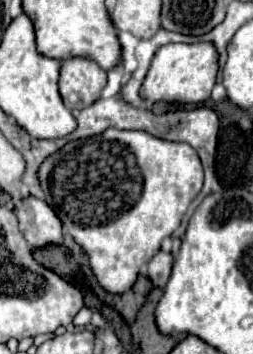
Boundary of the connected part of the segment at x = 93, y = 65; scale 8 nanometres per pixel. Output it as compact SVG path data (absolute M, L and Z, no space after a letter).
M69 58L61 62L59 92L65 106L87 108L103 92L107 84L107 72L93 60Z

